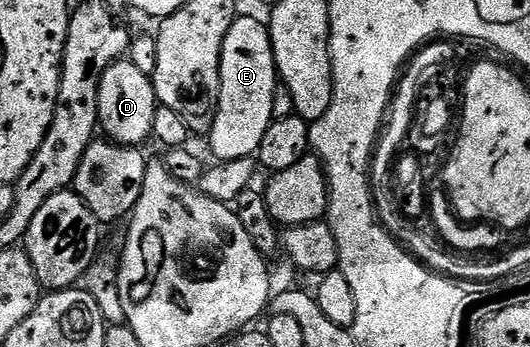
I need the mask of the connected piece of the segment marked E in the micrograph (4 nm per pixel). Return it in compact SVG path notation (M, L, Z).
M236 16L229 27L229 35L225 35L225 43L221 47L221 87L219 102L214 117L210 118L211 153L216 162L232 161L242 157L255 157L261 147L261 139L265 139L265 131L269 131L272 121L277 116L275 110L275 88L280 88L279 70L275 68L271 30L255 17Z

